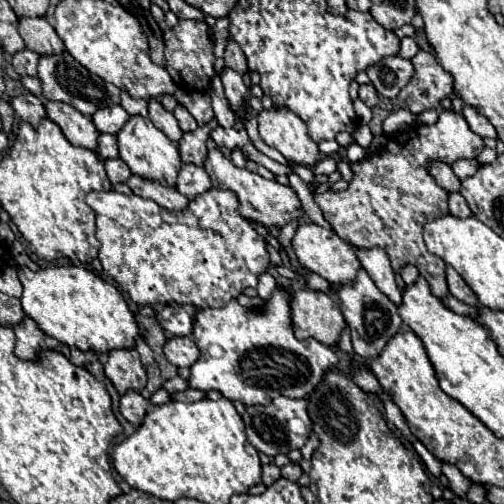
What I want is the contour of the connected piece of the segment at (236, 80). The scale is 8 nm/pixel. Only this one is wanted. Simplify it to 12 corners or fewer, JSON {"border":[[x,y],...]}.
{"border":[[223,68],[221,82],[231,110],[241,116],[247,110],[243,78]]}

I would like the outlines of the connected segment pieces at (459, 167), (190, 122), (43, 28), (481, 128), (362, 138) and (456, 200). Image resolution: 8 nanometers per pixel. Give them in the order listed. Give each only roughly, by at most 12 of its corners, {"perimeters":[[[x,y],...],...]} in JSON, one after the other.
{"perimeters":[[[457,160],[451,168],[461,180],[477,172],[477,160]],[[183,106],[173,110],[179,128],[193,132],[197,128],[193,118]],[[19,18],[25,46],[39,56],[65,52],[45,18]],[[465,106],[463,116],[481,138],[497,138],[495,128],[475,108]],[[361,125],[353,132],[353,139],[368,148],[373,134],[368,125]],[[449,194],[449,214],[457,218],[471,216],[465,198]]]}

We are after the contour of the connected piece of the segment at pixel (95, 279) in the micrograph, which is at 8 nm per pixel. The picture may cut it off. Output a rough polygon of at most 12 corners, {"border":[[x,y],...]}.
{"border":[[83,266],[19,268],[47,336],[109,354],[143,334],[123,294]]}

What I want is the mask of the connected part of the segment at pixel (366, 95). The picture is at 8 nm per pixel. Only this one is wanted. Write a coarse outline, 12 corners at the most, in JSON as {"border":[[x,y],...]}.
{"border":[[371,84],[359,88],[361,98],[369,108],[379,102],[377,90]]}

